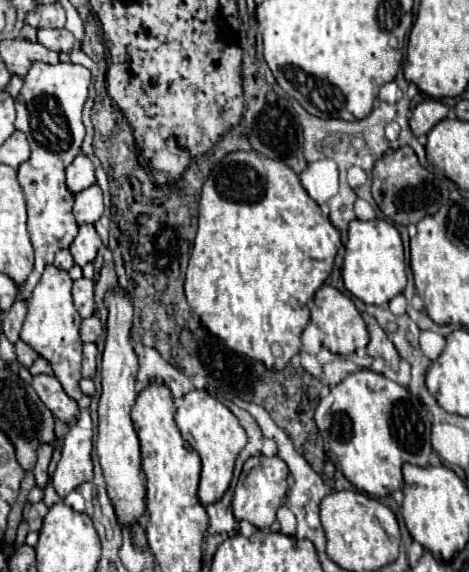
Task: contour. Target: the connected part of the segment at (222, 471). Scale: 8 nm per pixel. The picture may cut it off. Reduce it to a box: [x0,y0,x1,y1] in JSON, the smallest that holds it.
[174,390,248,506]

